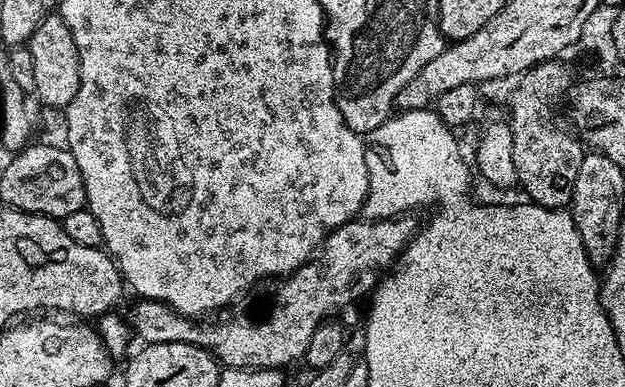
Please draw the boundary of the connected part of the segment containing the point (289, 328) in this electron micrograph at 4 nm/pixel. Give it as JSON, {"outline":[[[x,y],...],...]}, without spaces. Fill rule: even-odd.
{"outline":[[[407,212],[401,214],[400,217],[386,217],[384,219],[354,219],[347,223],[343,223],[335,231],[331,231],[328,237],[325,238],[323,252],[320,256],[316,259],[310,259],[306,265],[300,265],[292,275],[286,275],[280,278],[280,280],[274,284],[277,286],[270,291],[269,297],[262,299],[261,305],[253,305],[250,309],[243,310],[242,313],[233,313],[230,317],[221,317],[225,315],[217,315],[212,319],[197,320],[191,317],[184,317],[179,311],[175,311],[170,305],[163,303],[162,301],[146,301],[141,299],[136,302],[138,305],[133,309],[134,326],[132,325],[132,328],[135,330],[135,333],[135,328],[137,328],[138,335],[142,337],[140,340],[147,345],[154,345],[155,343],[191,343],[192,345],[197,345],[200,349],[206,349],[208,353],[212,353],[213,356],[217,358],[218,362],[227,369],[271,369],[274,371],[280,371],[284,365],[289,365],[292,361],[300,362],[302,358],[304,358],[307,347],[311,343],[311,335],[315,335],[317,328],[323,324],[330,315],[337,315],[337,312],[339,312],[344,305],[349,305],[352,301],[359,300],[360,297],[368,298],[370,294],[372,294],[373,290],[377,287],[377,282],[393,268],[397,258],[400,257],[401,253],[408,247],[409,242],[412,241],[417,233],[419,221],[416,221],[413,217],[416,216],[414,216],[412,212]]]}

